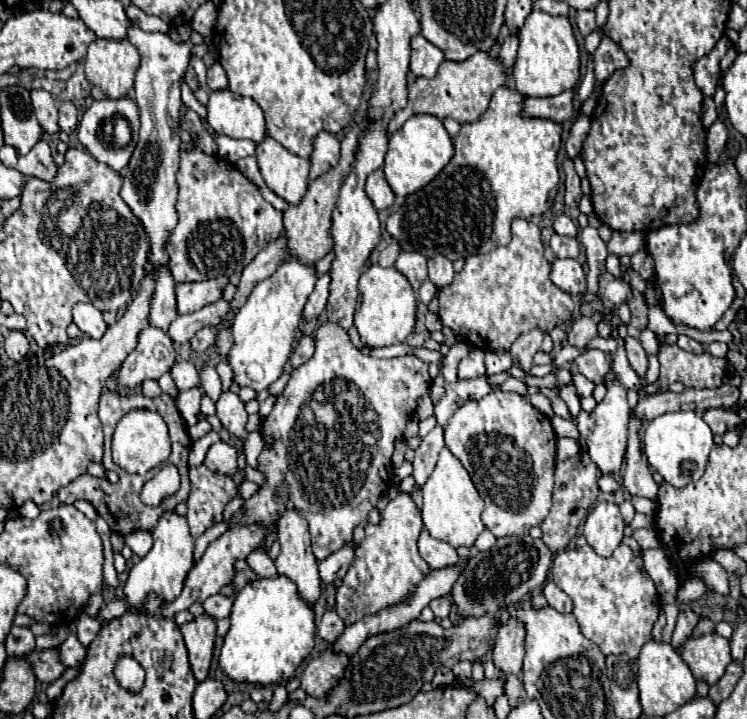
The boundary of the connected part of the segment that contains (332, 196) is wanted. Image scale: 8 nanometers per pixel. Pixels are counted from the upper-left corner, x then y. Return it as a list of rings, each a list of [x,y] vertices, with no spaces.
[[[364,118],[362,122],[354,124],[344,140],[342,140],[342,156],[340,156],[340,162],[336,168],[332,168],[330,172],[326,172],[324,176],[316,178],[314,182],[310,182],[308,186],[308,192],[306,196],[302,198],[302,202],[298,206],[290,206],[286,212],[284,212],[284,234],[288,236],[288,246],[290,246],[290,256],[300,256],[300,260],[312,260],[312,262],[318,262],[324,254],[328,254],[332,250],[332,212],[336,208],[336,200],[338,200],[338,194],[340,194],[340,188],[346,180],[346,176],[350,174],[350,166],[354,164],[356,160],[356,152],[358,152],[358,146],[360,146],[360,140],[362,136],[366,134],[370,126],[370,120]]]

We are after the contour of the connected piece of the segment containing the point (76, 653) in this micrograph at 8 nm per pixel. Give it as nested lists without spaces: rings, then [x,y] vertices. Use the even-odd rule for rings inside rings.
[[[74,624],[70,626],[72,628],[72,634],[68,636],[68,640],[60,646],[60,662],[64,666],[80,666],[86,658],[86,648],[80,646],[78,638],[76,638],[76,628]]]

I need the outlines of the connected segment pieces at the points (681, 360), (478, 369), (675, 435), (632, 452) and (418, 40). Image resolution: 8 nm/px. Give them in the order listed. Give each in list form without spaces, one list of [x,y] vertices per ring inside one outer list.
[[[664,344],[658,350],[660,376],[658,382],[646,384],[646,394],[658,394],[680,380],[686,388],[718,388],[726,374],[726,358],[712,356],[708,352],[694,354],[678,348],[676,344]]]
[[[474,348],[468,356],[464,356],[458,364],[458,378],[476,378],[484,376],[484,352],[480,348]]]
[[[692,410],[684,412],[666,412],[652,420],[642,438],[644,456],[648,464],[674,488],[684,488],[690,482],[702,478],[704,466],[708,462],[708,454],[714,446],[710,426]]]
[[[630,416],[630,426],[628,426],[628,450],[626,450],[626,472],[624,472],[624,482],[622,486],[632,494],[632,496],[644,496],[644,498],[656,498],[658,486],[652,480],[652,474],[648,470],[646,460],[642,458],[640,452],[640,440],[638,440],[638,428],[640,420]]]
[[[416,34],[410,42],[412,54],[410,54],[410,72],[414,76],[432,78],[438,72],[438,66],[444,62],[442,50],[438,50],[434,44],[430,44],[422,34]]]

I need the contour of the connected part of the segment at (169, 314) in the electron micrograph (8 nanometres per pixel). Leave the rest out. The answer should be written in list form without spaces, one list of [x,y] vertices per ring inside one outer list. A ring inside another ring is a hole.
[[[130,22],[126,38],[140,54],[140,68],[134,80],[134,100],[140,108],[142,126],[140,126],[140,140],[134,148],[134,154],[124,174],[120,196],[128,204],[132,214],[140,220],[148,236],[150,252],[144,272],[154,274],[154,284],[156,284],[154,294],[150,298],[150,324],[166,330],[166,326],[178,316],[174,278],[168,266],[170,258],[166,252],[166,244],[170,240],[172,230],[178,224],[176,172],[180,164],[180,138],[178,138],[178,122],[180,122],[180,106],[182,106],[180,82],[190,62],[190,44],[176,42],[162,32],[144,32],[134,22]]]

